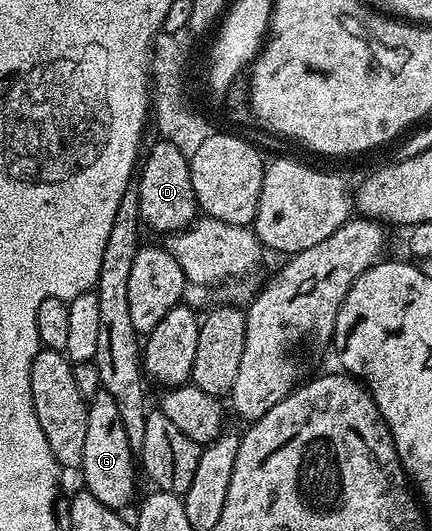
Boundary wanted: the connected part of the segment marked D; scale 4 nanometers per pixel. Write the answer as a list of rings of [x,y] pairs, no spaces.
[[[162,140],[155,142],[149,155],[148,150],[144,155],[135,189],[139,196],[142,223],[148,229],[150,226],[151,229],[158,230],[162,236],[168,236],[192,226],[198,217],[199,207],[195,200],[195,188],[191,188],[188,157],[179,152],[179,148],[175,148],[174,144]]]

